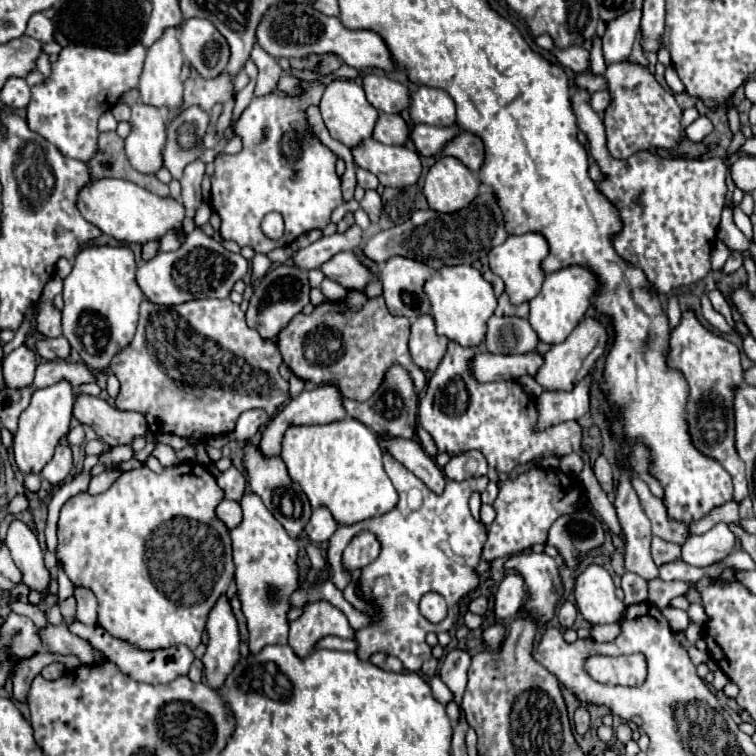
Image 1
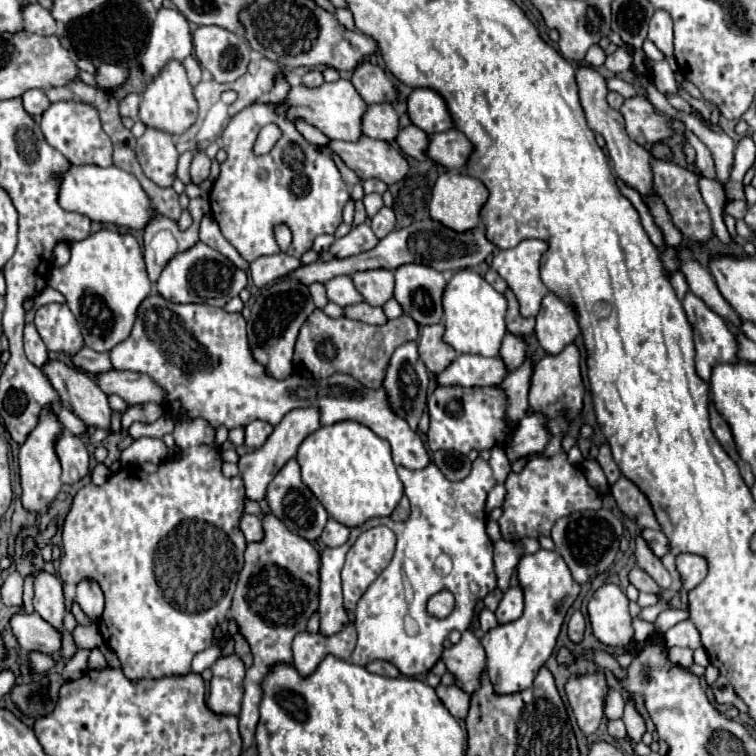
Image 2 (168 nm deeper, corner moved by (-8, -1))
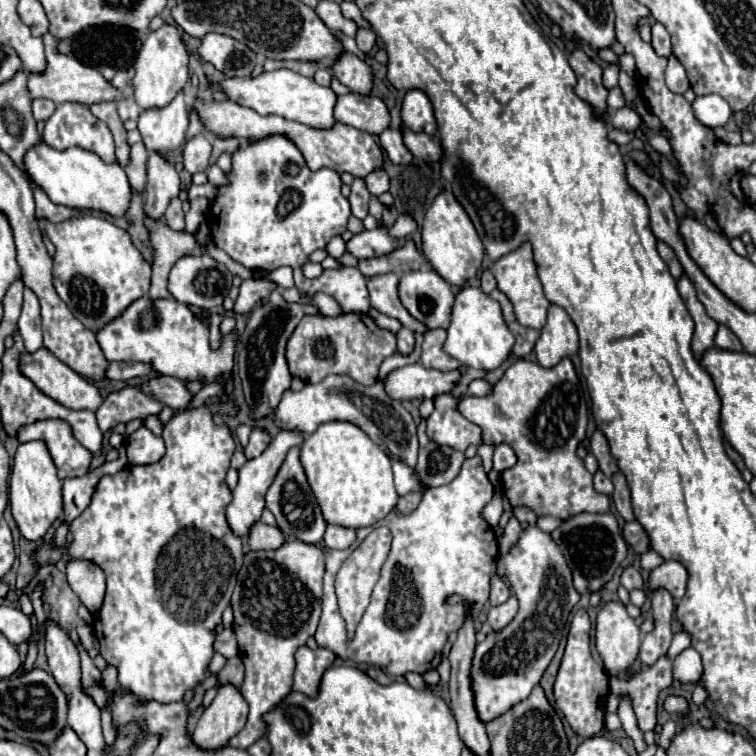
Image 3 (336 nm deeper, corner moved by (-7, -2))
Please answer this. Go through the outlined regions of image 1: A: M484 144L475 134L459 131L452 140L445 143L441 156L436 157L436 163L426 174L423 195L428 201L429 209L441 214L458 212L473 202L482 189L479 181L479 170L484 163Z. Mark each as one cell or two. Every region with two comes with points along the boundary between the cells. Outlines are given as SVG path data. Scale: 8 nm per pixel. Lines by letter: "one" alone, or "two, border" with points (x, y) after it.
A: two, border (441, 155), (455, 157), (477, 176)

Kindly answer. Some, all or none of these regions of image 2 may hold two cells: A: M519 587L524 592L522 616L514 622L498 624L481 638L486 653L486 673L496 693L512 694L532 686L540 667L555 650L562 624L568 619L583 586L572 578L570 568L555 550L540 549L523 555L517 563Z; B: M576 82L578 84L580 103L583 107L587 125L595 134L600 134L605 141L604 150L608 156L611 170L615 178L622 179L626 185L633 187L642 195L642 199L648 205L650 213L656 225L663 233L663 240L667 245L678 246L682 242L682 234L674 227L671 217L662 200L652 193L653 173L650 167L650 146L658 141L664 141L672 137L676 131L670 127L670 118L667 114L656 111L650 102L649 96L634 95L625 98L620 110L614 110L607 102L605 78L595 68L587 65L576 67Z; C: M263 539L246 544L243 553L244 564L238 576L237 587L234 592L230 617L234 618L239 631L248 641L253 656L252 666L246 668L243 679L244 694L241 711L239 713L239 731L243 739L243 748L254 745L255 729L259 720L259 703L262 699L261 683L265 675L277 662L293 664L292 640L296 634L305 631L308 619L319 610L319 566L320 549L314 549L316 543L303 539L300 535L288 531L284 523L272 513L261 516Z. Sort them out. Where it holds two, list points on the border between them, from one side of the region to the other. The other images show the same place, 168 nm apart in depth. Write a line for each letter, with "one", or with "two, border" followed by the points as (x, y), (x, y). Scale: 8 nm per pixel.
A: one
B: two, border (619, 110), (627, 134), (634, 141), (648, 148)
C: one

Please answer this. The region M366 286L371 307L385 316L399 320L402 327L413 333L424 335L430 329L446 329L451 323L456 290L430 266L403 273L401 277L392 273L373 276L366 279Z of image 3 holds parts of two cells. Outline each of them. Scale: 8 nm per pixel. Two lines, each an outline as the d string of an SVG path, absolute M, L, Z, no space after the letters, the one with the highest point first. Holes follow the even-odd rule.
M432 267L403 273L399 299L409 314L429 329L446 329L451 323L456 290Z
M387 273L366 279L366 286L370 296L370 306L381 314L395 318L401 322L402 327L412 330L413 333L426 334L428 326L419 323L404 308L399 299L398 284L400 277L397 274Z

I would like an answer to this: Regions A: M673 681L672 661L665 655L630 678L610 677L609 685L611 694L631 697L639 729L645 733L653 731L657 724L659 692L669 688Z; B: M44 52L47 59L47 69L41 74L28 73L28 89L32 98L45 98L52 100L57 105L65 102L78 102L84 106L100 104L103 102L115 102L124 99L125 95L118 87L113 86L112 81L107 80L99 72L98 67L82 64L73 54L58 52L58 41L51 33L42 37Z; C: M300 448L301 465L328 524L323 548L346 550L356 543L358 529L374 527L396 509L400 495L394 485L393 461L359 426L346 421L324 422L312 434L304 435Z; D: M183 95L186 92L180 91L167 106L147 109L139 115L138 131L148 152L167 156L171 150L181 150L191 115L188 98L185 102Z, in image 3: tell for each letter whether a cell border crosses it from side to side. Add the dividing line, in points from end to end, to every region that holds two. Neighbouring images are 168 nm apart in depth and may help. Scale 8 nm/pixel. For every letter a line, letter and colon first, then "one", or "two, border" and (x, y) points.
A: one
B: one
C: two, border (328, 524), (344, 525), (351, 527), (355, 531)
D: one

